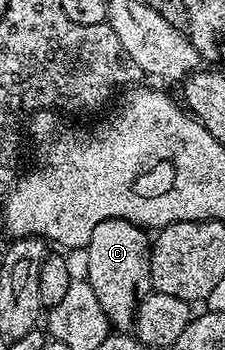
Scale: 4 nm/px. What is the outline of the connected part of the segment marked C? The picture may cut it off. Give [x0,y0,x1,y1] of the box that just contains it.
[86,220,151,334]

